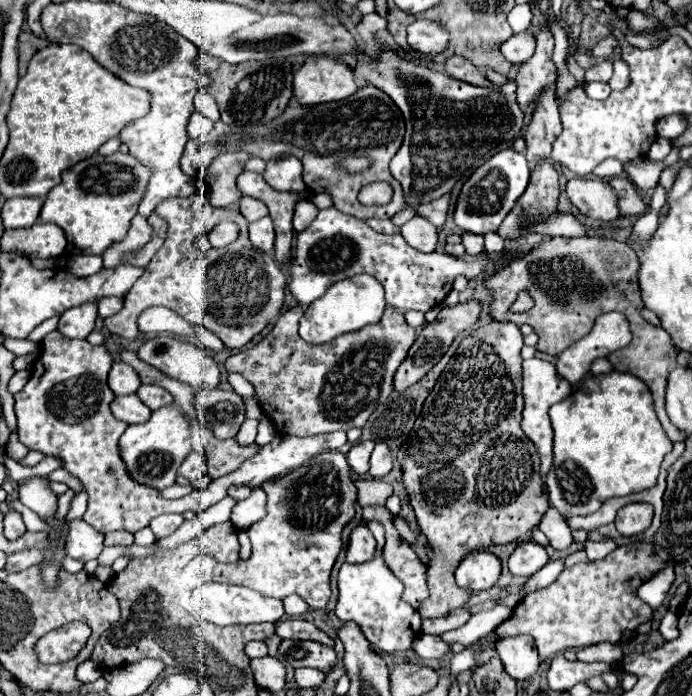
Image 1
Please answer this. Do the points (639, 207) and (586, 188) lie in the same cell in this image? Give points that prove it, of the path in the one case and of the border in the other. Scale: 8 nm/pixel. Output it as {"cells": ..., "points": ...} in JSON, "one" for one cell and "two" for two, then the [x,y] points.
{"cells":"two","points":[[609,180],[610,185],[614,189],[616,189],[617,194],[619,195],[618,207],[620,207],[620,211],[622,212],[623,216]]}

